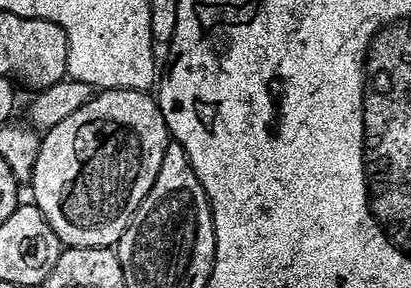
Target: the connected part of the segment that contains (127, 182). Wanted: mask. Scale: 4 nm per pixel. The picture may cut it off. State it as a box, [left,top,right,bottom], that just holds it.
[28,90,167,246]

